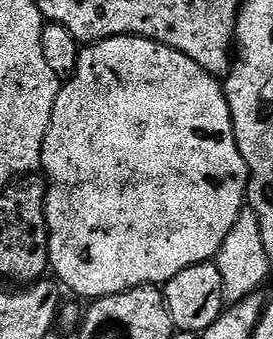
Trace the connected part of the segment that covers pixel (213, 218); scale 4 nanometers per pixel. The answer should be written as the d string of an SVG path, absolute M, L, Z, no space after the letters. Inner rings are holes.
M131 34L104 38L102 42L94 42L82 49L77 69L62 85L55 100L41 153L40 169L47 179L45 219L49 225L49 261L52 269L57 269L60 281L68 289L70 286L75 293L82 294L85 300L127 292L136 286L164 284L195 264L216 259L221 253L223 240L227 240L242 210L246 209L251 181L249 165L237 143L237 133L233 130L233 112L225 97L224 85L176 46Z

